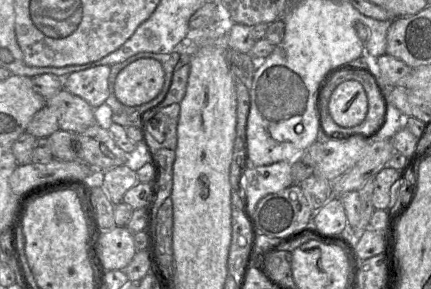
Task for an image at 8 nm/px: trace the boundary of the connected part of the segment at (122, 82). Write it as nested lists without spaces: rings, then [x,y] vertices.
[[[139,59],[117,76],[115,94],[123,104],[121,112],[131,113],[133,107],[144,105],[155,99],[165,83],[165,72],[161,62],[155,59]]]

